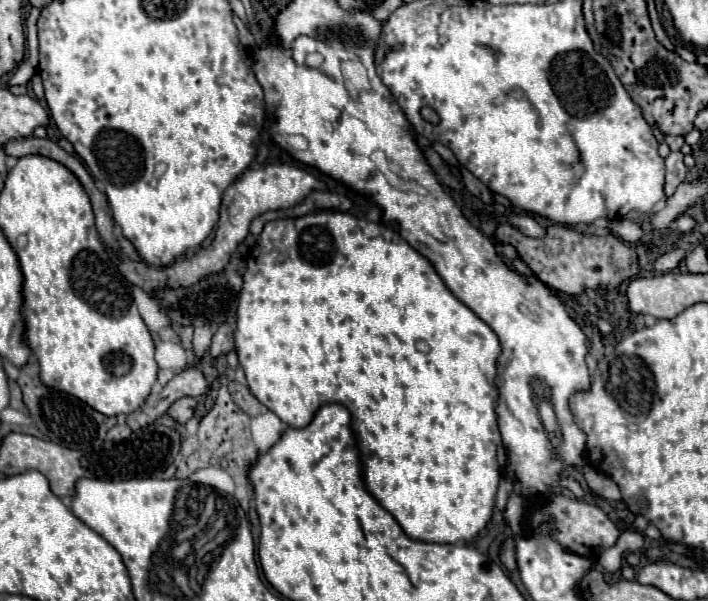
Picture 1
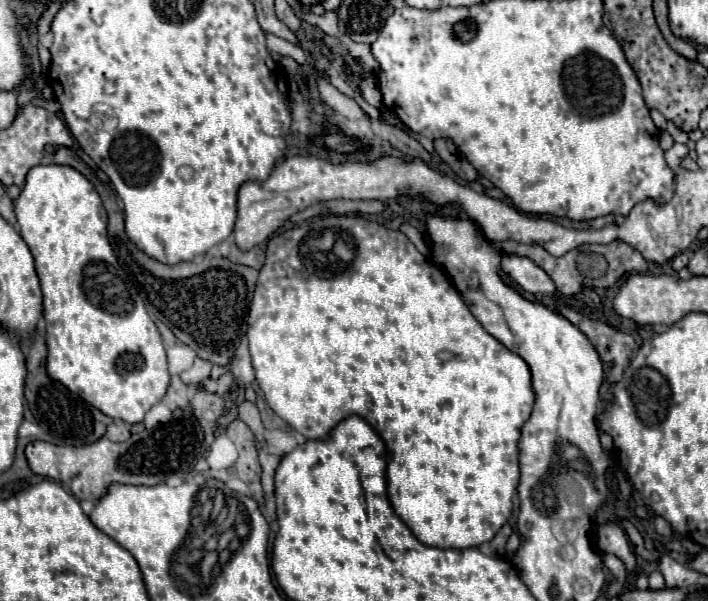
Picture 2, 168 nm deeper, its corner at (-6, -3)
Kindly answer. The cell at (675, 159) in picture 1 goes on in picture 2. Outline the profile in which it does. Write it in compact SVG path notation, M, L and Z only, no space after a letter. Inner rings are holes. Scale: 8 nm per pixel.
M676 143L672 149L666 151L666 163L668 163L668 167L676 173L676 171L680 169L680 163L682 163L682 159L684 159L686 155L688 155L688 147Z

